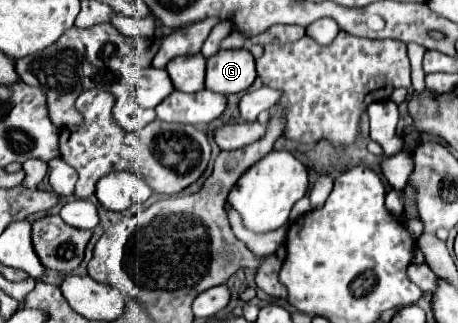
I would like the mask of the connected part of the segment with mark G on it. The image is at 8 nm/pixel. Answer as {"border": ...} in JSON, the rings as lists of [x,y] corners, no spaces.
{"border":[[[219,50],[207,60],[205,88],[227,96],[247,90],[255,76],[255,58],[249,50]]]}

